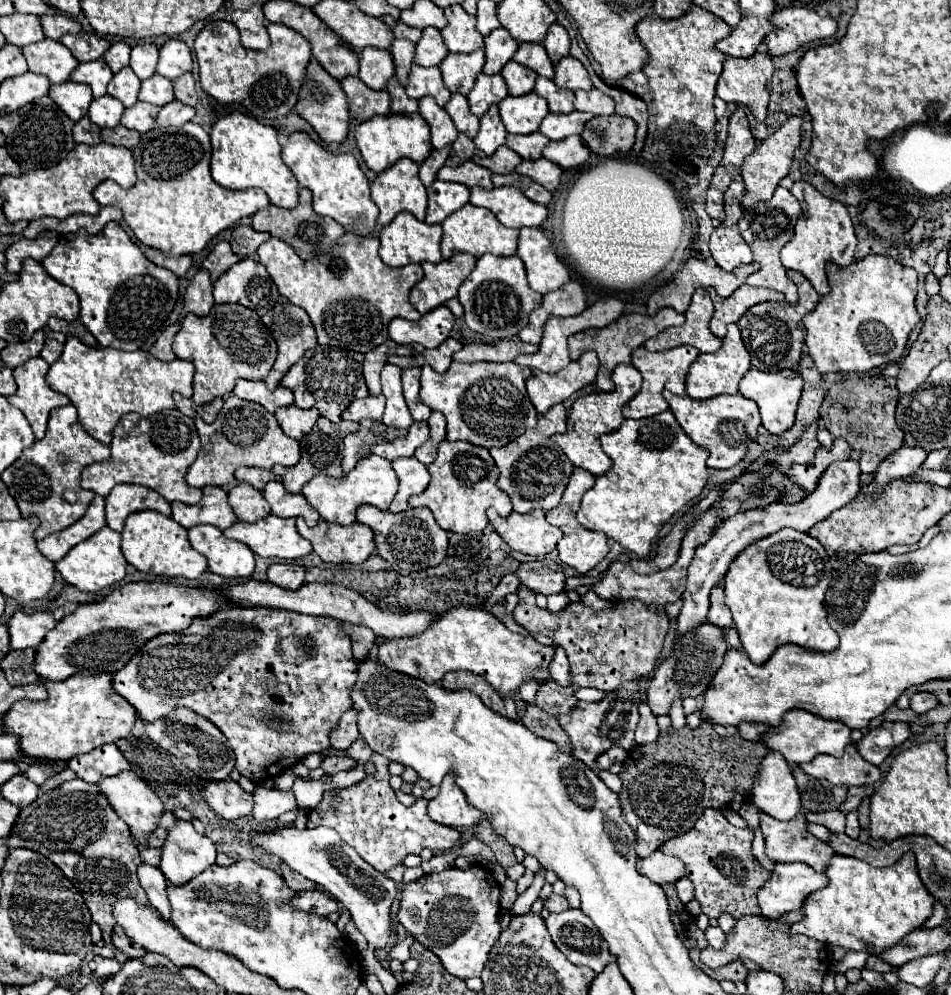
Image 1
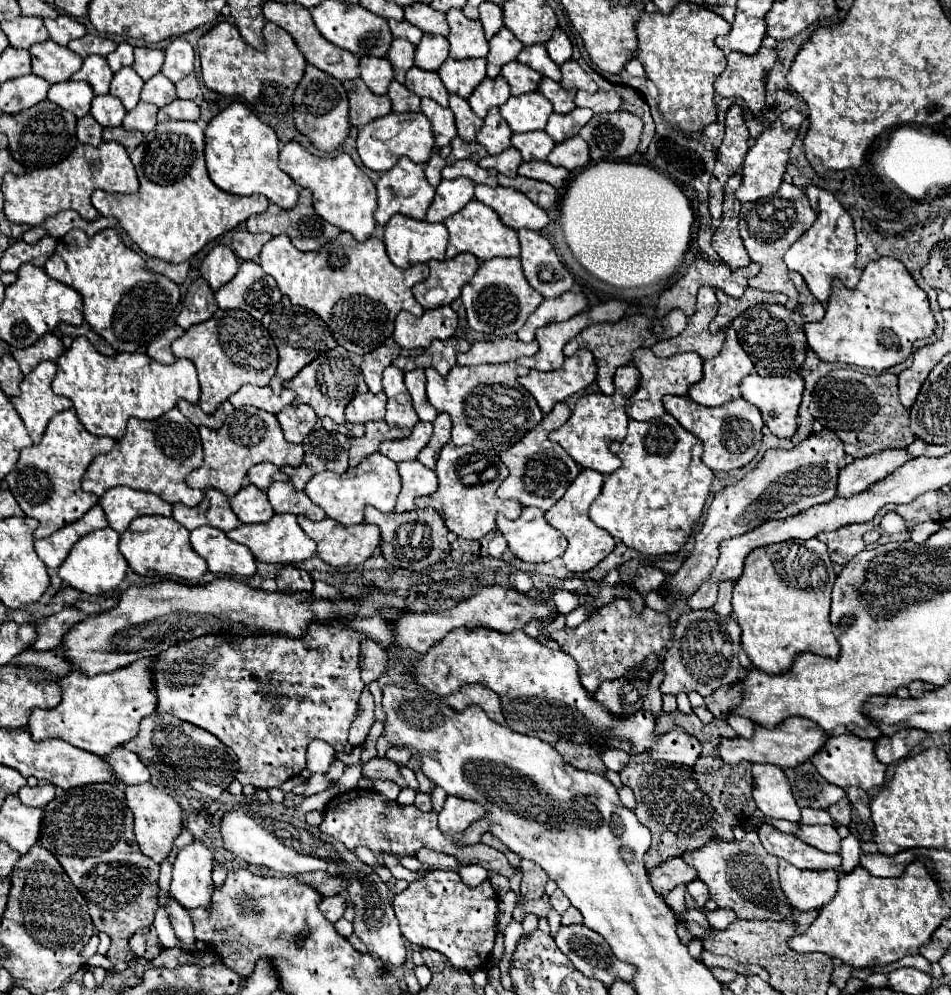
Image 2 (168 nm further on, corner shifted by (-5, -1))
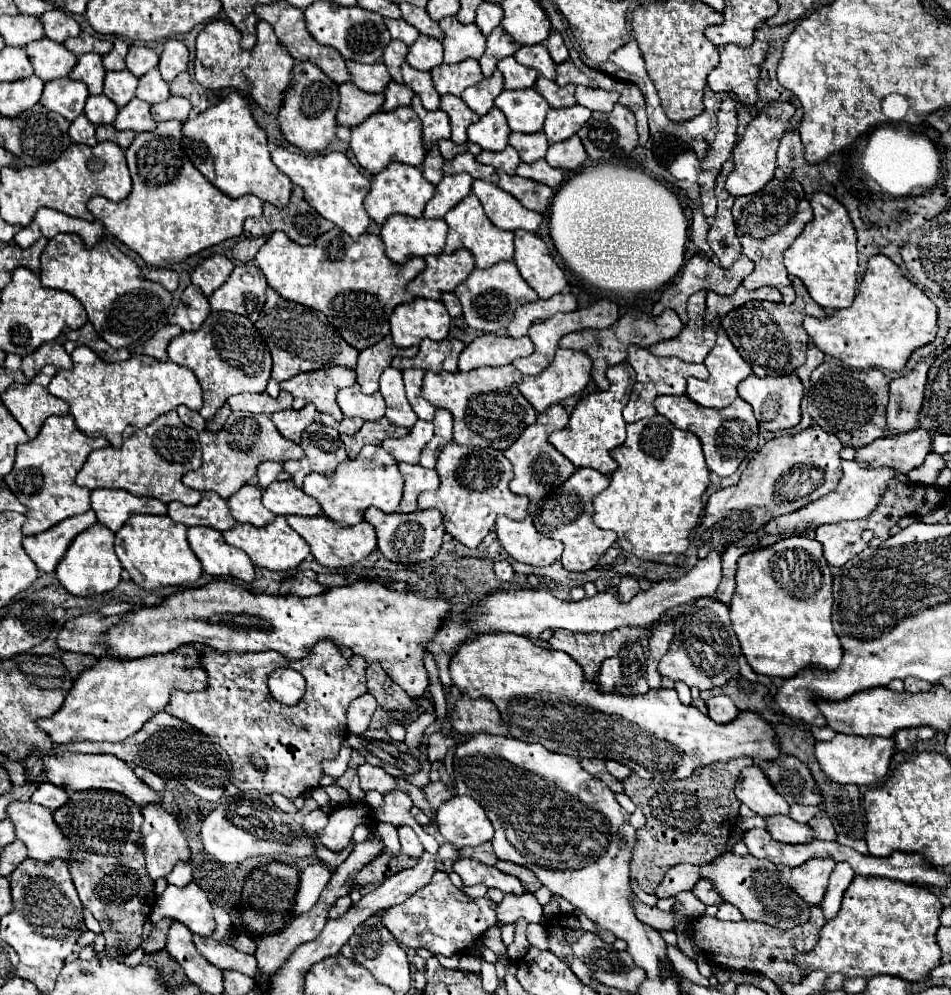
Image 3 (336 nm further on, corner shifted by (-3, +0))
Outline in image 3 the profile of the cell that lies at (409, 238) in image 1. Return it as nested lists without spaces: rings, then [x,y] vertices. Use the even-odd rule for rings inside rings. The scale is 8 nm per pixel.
[[[393,214],[383,222],[381,240],[385,242],[387,256],[403,264],[415,256],[441,254],[445,246],[447,224],[445,220],[425,220]]]

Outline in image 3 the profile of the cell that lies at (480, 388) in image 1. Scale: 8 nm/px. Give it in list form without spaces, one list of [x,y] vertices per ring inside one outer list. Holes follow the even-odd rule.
[[[513,366],[477,368],[471,372],[425,372],[423,398],[435,408],[445,408],[453,414],[453,442],[461,446],[491,446],[497,450],[509,448],[521,432],[537,420],[535,408],[517,390],[521,374]]]

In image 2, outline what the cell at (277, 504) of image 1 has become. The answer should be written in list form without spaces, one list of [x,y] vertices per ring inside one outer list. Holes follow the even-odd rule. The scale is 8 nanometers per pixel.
[[[275,481],[267,489],[269,503],[275,513],[291,513],[291,515],[305,515],[311,521],[325,519],[325,511],[315,505],[305,491],[297,491],[291,483]]]

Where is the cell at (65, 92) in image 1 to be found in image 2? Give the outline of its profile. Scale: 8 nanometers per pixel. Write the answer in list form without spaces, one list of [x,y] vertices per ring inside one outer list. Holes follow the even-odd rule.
[[[85,81],[55,83],[49,89],[49,101],[57,103],[61,109],[71,111],[75,117],[83,117],[91,111],[93,97],[93,89]]]

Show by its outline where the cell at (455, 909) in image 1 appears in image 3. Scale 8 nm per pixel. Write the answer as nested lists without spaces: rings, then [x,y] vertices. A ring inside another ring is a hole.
[[[435,872],[431,882],[409,896],[409,900],[381,912],[381,922],[395,940],[407,948],[427,948],[433,954],[451,956],[473,946],[477,938],[495,924],[495,908],[497,906],[489,898],[473,900],[455,888],[447,872]]]

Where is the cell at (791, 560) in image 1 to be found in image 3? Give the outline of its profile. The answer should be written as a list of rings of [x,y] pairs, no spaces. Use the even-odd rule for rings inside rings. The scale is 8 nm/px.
[[[793,536],[739,558],[737,588],[729,604],[731,624],[753,672],[771,678],[793,678],[803,670],[837,670],[843,658],[841,642],[831,624],[831,572],[815,538]]]

